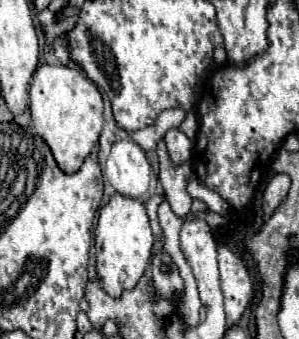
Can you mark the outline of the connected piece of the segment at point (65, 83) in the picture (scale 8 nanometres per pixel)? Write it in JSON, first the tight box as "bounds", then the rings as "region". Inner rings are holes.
{"bounds":[29,64,103,174],"region":[[[41,64],[31,78],[29,110],[35,134],[51,148],[55,162],[67,174],[81,168],[83,160],[95,150],[103,126],[103,98],[99,88],[87,80],[77,66]]]}

